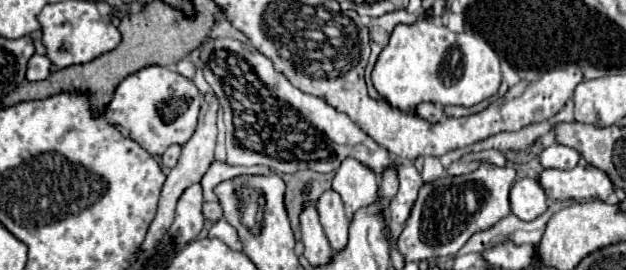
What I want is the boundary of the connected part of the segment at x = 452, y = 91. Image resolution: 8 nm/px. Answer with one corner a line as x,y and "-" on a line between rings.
423,17
411,27
395,27
389,45
379,55
379,65
375,65
373,85
383,99
401,111
411,111
426,101
473,107
499,91
501,67
497,53
479,35
455,35
439,21

